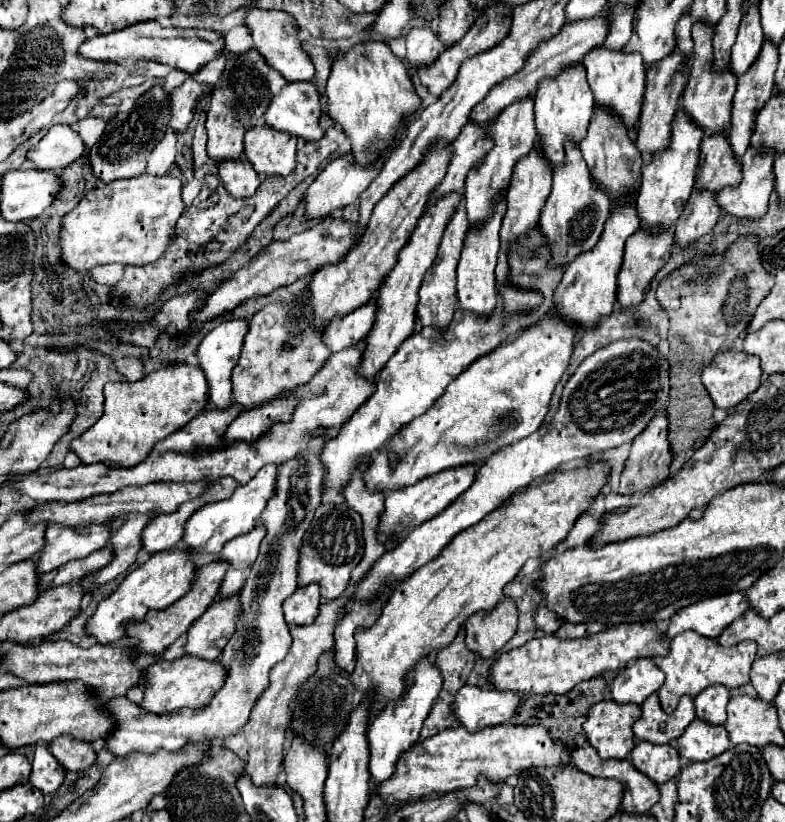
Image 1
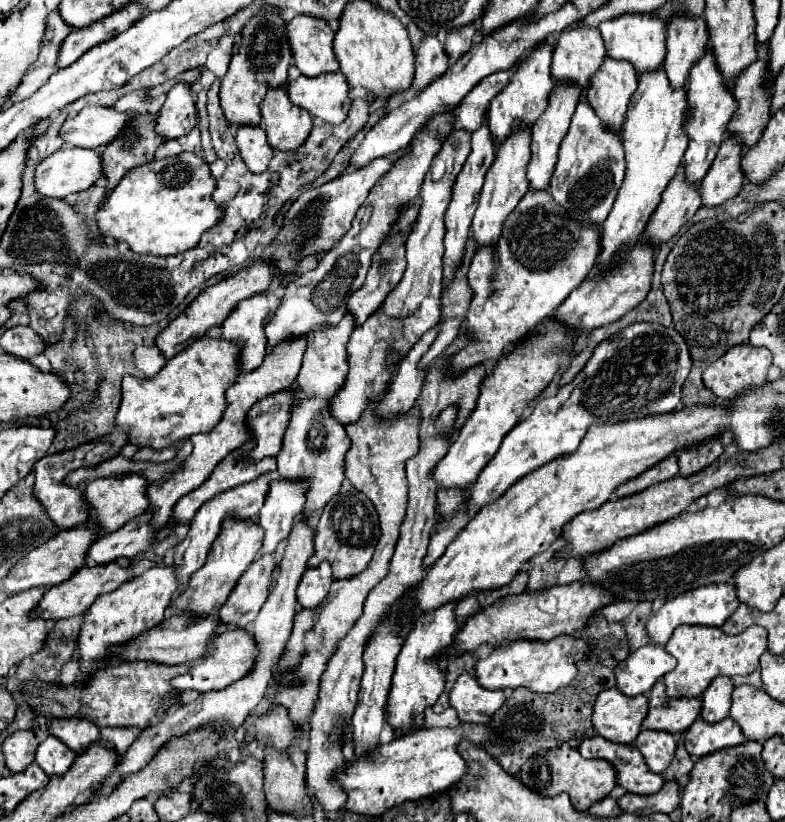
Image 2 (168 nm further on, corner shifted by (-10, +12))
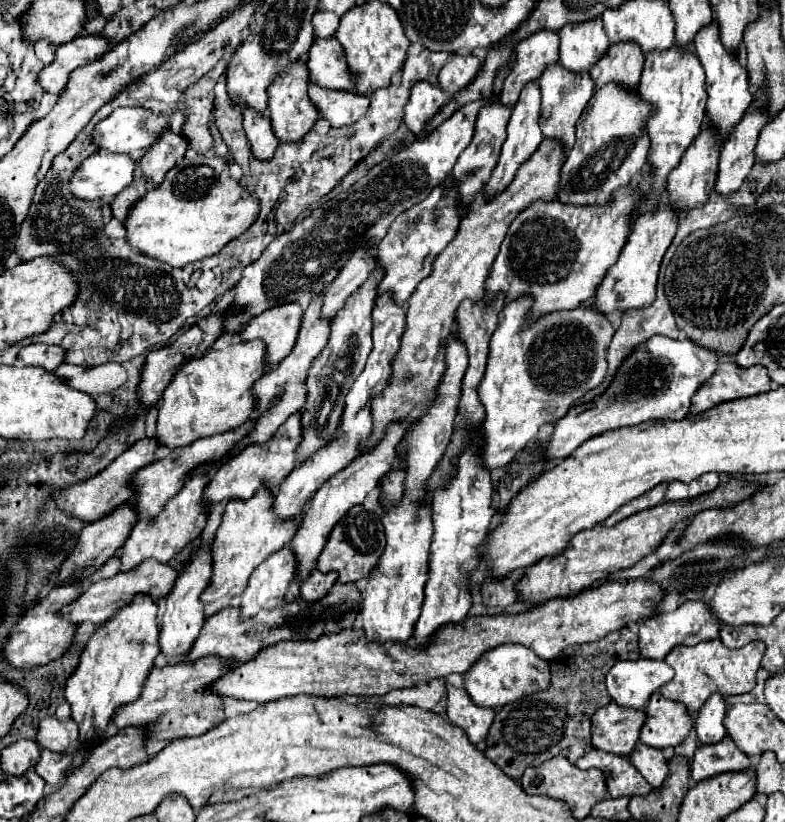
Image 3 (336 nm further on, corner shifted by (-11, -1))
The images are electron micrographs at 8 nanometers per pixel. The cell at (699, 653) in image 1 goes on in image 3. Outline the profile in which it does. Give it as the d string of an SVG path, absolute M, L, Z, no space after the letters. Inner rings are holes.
M719 639L699 643L695 647L679 645L671 649L671 653L665 657L665 663L675 671L675 677L667 685L663 685L659 691L667 699L685 703L687 711L695 713L713 693L719 693L723 697L749 693L755 687L755 673L759 669L763 653L765 653L765 645L761 641L749 643L741 649L727 649L721 645Z

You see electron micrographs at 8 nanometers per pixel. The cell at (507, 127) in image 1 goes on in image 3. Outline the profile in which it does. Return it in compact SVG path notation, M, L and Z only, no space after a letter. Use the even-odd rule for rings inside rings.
M533 33L515 47L515 59L499 95L501 103L513 107L525 83L537 81L547 65L559 61L559 35L557 33Z

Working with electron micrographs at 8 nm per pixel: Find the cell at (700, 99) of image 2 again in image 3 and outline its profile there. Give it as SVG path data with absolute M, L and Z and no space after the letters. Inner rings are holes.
M715 21L711 25L707 25L707 29L701 29L695 35L693 45L697 49L697 55L701 59L705 75L707 75L707 83L705 83L705 91L709 95L707 115L709 115L713 127L717 129L717 133L721 135L721 139L725 139L731 133L731 129L741 121L743 113L747 111L749 103L753 101L753 93L747 83L747 67L741 61L735 61L735 57L731 57L731 53L727 53L727 49L723 49L723 45L719 45L719 37L715 37Z

